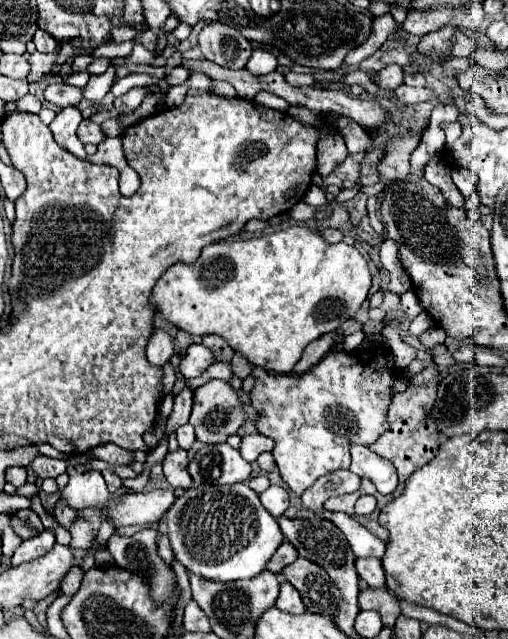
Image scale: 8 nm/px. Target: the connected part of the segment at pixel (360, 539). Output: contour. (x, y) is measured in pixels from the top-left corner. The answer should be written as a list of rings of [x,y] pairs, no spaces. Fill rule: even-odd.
[[[325,511],[325,519],[333,521],[343,531],[343,535],[347,537],[355,557],[383,559],[385,543],[381,539],[377,539],[373,533],[369,533],[363,525],[353,521],[353,517],[349,517],[345,513],[329,513],[329,511]]]

